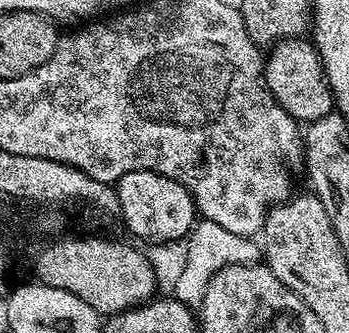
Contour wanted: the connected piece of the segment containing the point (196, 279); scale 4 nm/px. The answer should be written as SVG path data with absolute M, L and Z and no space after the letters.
M200 219L185 237L187 257L183 260L183 269L175 280L174 299L179 300L186 308L198 310L205 302L205 290L209 290L209 282L217 270L225 266L238 264L257 264L264 259L263 249L258 239L232 234L225 226L217 226L217 222Z

